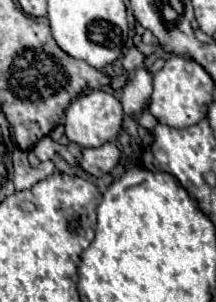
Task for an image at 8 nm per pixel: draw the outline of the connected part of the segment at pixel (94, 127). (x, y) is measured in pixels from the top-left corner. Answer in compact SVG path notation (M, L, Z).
M92 90L90 94L78 96L66 110L66 138L82 148L98 148L110 140L116 140L116 136L122 130L122 104L116 96L104 92L104 90Z

